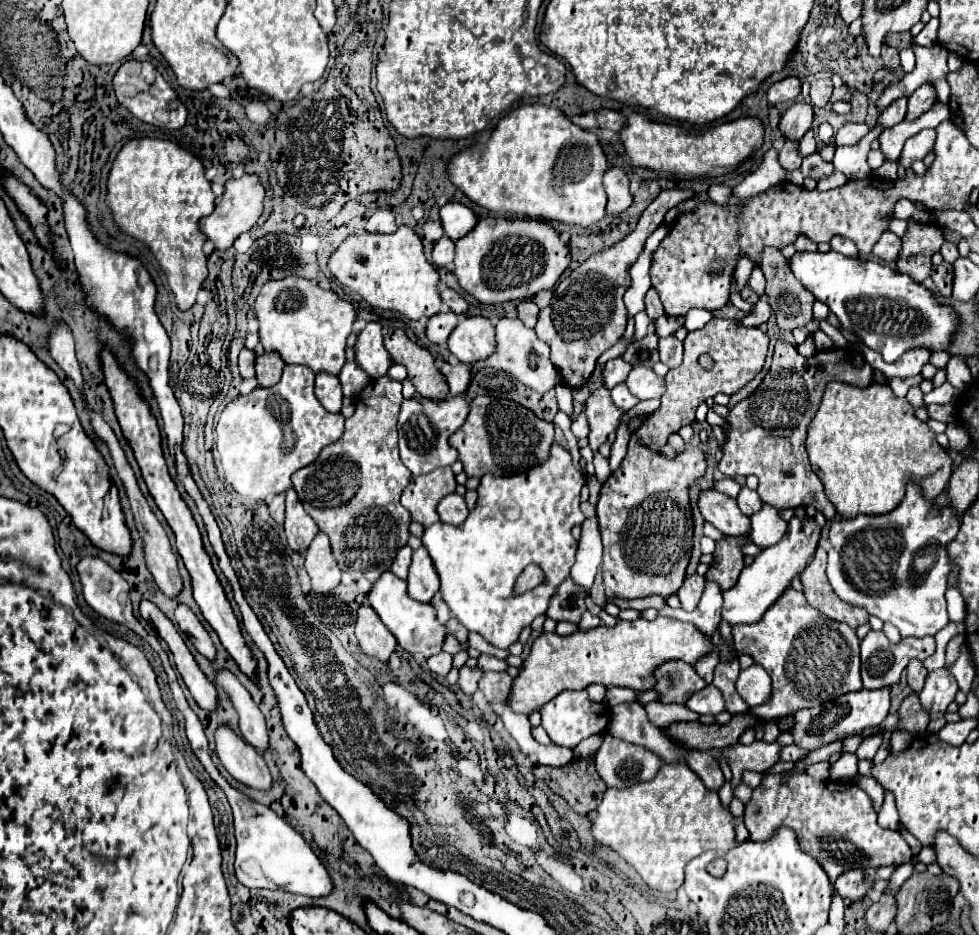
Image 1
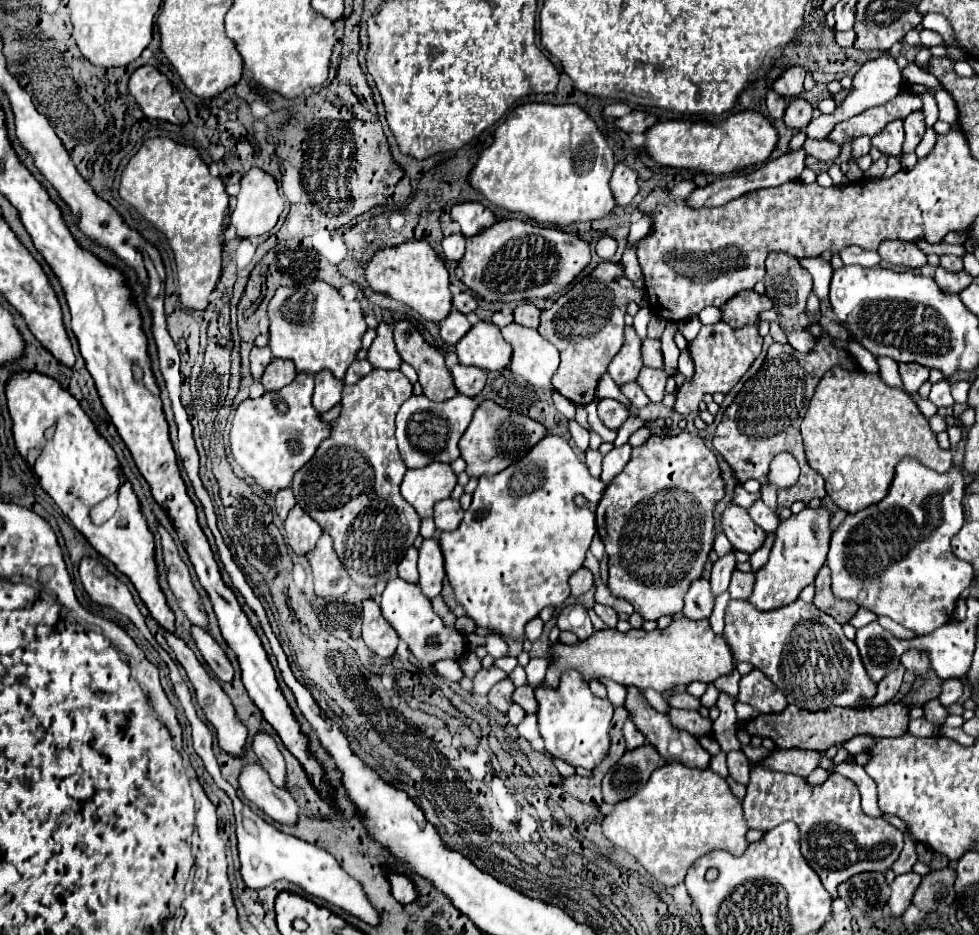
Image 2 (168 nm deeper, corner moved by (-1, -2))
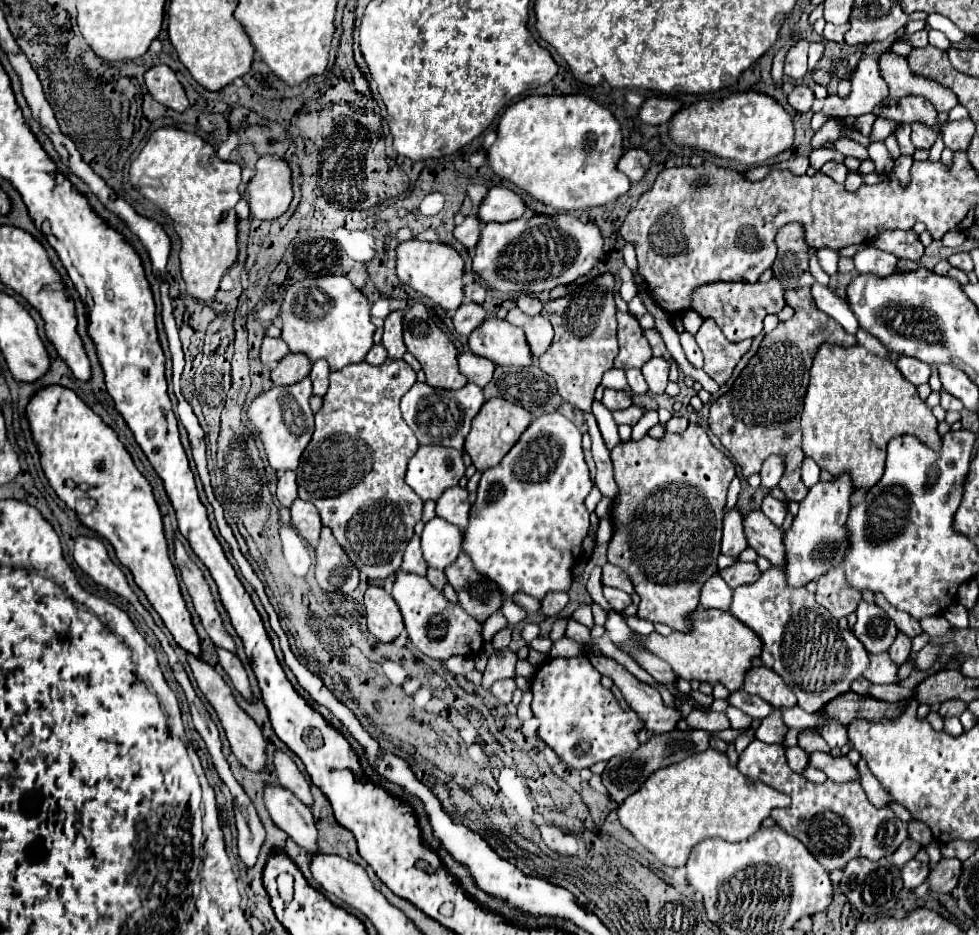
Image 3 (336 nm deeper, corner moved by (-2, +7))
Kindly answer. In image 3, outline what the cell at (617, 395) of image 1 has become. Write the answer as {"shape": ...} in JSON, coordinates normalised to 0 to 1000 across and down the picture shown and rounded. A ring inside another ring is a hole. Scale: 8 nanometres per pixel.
{"shape":[[[640,395],[638,399],[640,399],[642,416],[647,420],[661,420],[661,410],[659,410],[659,405],[657,405],[657,401],[655,401],[653,395]]]}

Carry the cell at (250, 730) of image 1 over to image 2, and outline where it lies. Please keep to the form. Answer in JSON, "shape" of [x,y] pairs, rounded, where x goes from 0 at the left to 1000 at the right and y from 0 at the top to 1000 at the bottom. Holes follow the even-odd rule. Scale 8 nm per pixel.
{"shape":[[[264,781],[257,789],[257,802],[264,809],[264,815],[268,817],[268,821],[276,828],[278,836],[282,841],[290,843],[290,832],[292,832],[290,811],[288,811],[280,789],[276,785],[272,785],[270,781]]]}

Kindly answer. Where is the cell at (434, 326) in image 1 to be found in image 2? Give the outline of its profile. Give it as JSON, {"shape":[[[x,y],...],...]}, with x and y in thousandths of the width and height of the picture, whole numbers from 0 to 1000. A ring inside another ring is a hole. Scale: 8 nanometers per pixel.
{"shape":[[[462,329],[456,342],[449,344],[449,359],[456,368],[466,368],[480,353],[480,349],[482,347],[476,342],[476,338],[466,329]]]}

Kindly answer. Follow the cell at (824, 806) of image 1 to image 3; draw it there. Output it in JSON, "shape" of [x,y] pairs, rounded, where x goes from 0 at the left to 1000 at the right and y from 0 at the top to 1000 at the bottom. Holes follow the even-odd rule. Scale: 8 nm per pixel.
{"shape":[[[769,790],[761,801],[761,814],[757,805],[753,820],[761,831],[777,833],[781,840],[808,852],[808,863],[790,865],[788,874],[798,887],[820,899],[828,914],[845,932],[861,929],[873,917],[886,917],[890,921],[902,919],[910,914],[928,893],[926,882],[916,876],[908,863],[896,865],[888,859],[877,835],[853,837],[845,833],[843,837],[835,840],[808,825],[802,812],[800,797],[783,797],[775,790]]]}

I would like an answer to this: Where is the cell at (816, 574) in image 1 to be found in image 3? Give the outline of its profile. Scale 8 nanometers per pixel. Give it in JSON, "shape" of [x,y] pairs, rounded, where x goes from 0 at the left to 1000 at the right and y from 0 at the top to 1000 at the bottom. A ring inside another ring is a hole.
{"shape":[[[851,606],[847,613],[835,619],[832,639],[835,645],[841,647],[853,662],[867,660],[879,643],[879,634],[873,632],[865,619],[861,619],[861,609],[857,606]]]}

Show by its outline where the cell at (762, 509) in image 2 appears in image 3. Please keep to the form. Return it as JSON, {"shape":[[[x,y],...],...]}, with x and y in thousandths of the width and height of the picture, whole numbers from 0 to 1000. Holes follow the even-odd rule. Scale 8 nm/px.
{"shape":[[[783,529],[783,532],[779,534],[777,547],[779,547],[779,549],[781,549],[794,564],[798,564],[800,555],[802,555],[802,551],[804,551],[804,542],[802,542],[802,538],[794,536],[794,534],[788,532],[788,529]]]}

